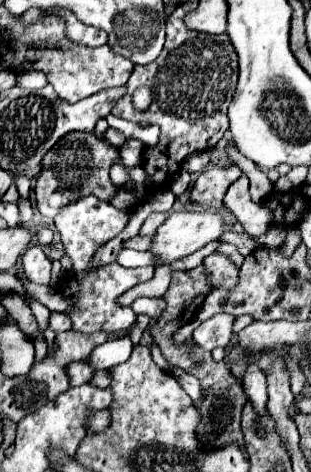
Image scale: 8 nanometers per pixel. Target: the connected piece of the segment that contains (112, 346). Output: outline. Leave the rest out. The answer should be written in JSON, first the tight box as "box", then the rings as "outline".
{"box":[88,337,132,369],"outline":[[[130,337],[108,340],[92,351],[88,364],[94,369],[112,369],[124,363],[130,357],[130,353],[132,353]]]}

